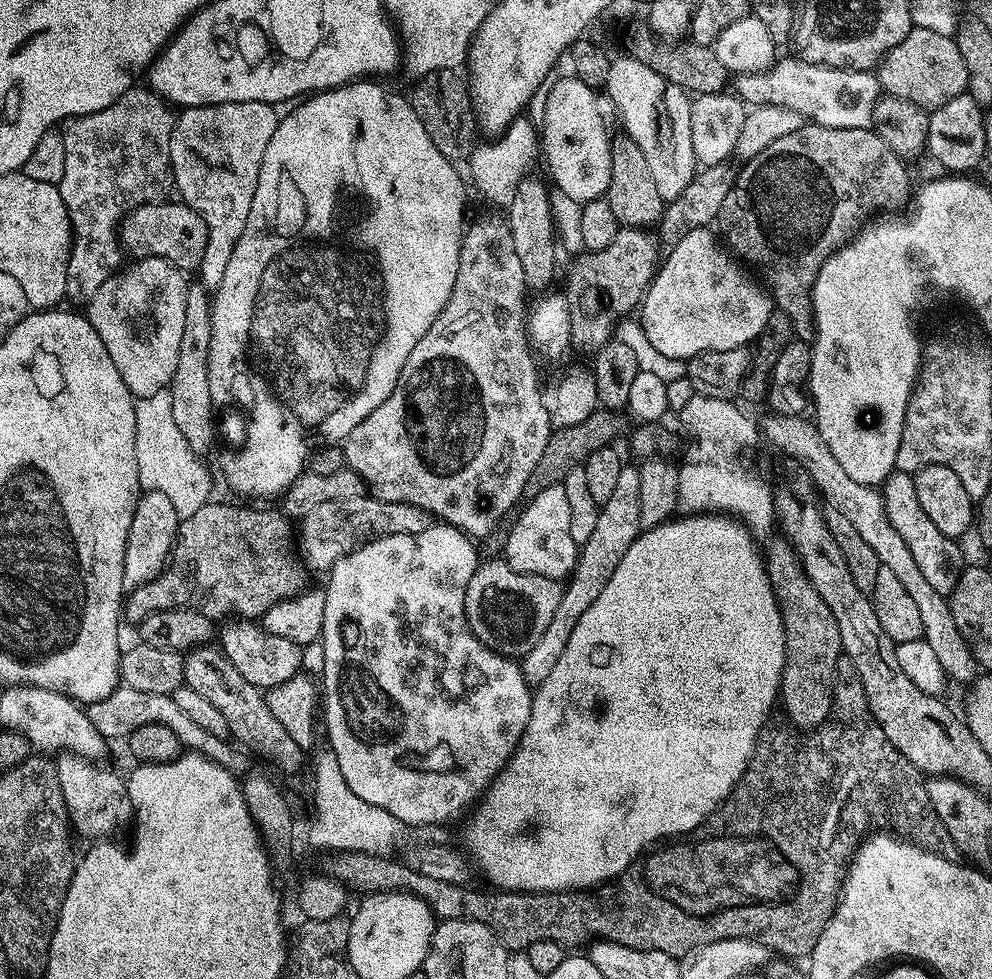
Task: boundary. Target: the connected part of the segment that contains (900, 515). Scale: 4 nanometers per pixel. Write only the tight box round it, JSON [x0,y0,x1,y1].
[882,470,966,598]

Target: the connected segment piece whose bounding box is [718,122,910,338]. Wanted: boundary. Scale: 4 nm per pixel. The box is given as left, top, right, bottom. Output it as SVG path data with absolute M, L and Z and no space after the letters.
M804 122L801 123L798 130L794 130L794 134L780 136L774 142L770 142L770 146L766 146L766 150L762 150L756 156L747 157L745 164L748 165L741 172L738 172L738 175L733 179L730 194L726 194L726 202L722 202L722 210L718 217L721 232L719 232L719 235L722 240L722 235L724 235L725 241L723 240L723 243L725 245L728 243L729 246L727 245L727 247L745 265L753 264L754 267L760 268L761 277L759 276L759 279L762 281L763 287L771 296L773 305L782 314L786 314L786 318L792 323L793 333L800 338L811 337L814 332L812 326L812 283L822 266L822 262L826 262L828 256L831 256L833 252L837 252L841 246L851 241L852 237L860 231L865 221L873 215L871 212L875 208L892 208L888 210L896 210L899 209L896 207L904 199L906 199L905 201L909 199L910 188L908 192L908 172L904 169L905 161L898 154L894 154L894 150L890 150L890 146L886 146L886 142L880 136L879 131L872 128L831 128L830 126Z

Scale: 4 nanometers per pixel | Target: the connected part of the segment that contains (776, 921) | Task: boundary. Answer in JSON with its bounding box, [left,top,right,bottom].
[330,655,952,958]

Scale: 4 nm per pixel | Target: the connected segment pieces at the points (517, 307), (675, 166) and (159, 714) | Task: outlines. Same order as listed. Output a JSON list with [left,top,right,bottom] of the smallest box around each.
[[342,212,554,538],[607,54,698,202],[87,684,250,776]]

